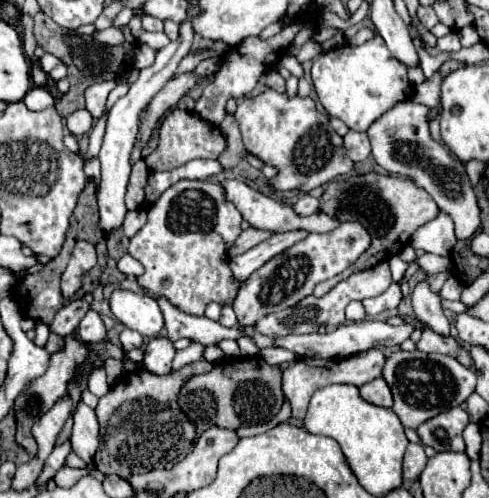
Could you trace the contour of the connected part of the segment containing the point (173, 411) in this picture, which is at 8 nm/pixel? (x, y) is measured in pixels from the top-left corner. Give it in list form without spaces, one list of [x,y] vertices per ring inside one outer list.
[[[196,361],[164,377],[156,377],[146,371],[120,375],[116,385],[104,397],[100,397],[96,407],[102,437],[94,457],[96,467],[104,475],[116,473],[122,479],[128,479],[130,475],[162,469],[170,461],[176,461],[178,457],[188,453],[194,447],[196,423],[192,423],[188,415],[180,411],[178,395],[190,377],[208,373],[212,371],[212,367],[214,365],[208,361]]]

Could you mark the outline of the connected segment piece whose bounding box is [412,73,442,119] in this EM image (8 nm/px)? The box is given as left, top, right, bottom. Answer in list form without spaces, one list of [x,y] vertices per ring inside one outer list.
[[[436,73],[430,81],[424,81],[422,85],[416,85],[414,87],[414,93],[412,93],[412,99],[414,101],[418,101],[418,103],[424,103],[424,105],[428,105],[430,109],[432,109],[432,113],[430,113],[430,119],[436,115],[436,105],[438,105],[438,101],[440,101],[440,83],[442,83],[442,79],[440,79],[440,75]]]

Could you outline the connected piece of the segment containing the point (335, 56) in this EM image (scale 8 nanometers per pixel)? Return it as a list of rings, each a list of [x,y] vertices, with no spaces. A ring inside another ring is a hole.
[[[380,35],[358,47],[340,45],[318,55],[312,65],[312,81],[328,115],[342,119],[350,129],[360,133],[366,133],[376,119],[380,119],[396,103],[410,97],[406,67],[388,51],[388,47],[384,47],[384,39],[380,39]]]

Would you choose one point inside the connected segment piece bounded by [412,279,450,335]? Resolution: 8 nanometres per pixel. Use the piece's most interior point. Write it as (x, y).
(427, 304)

